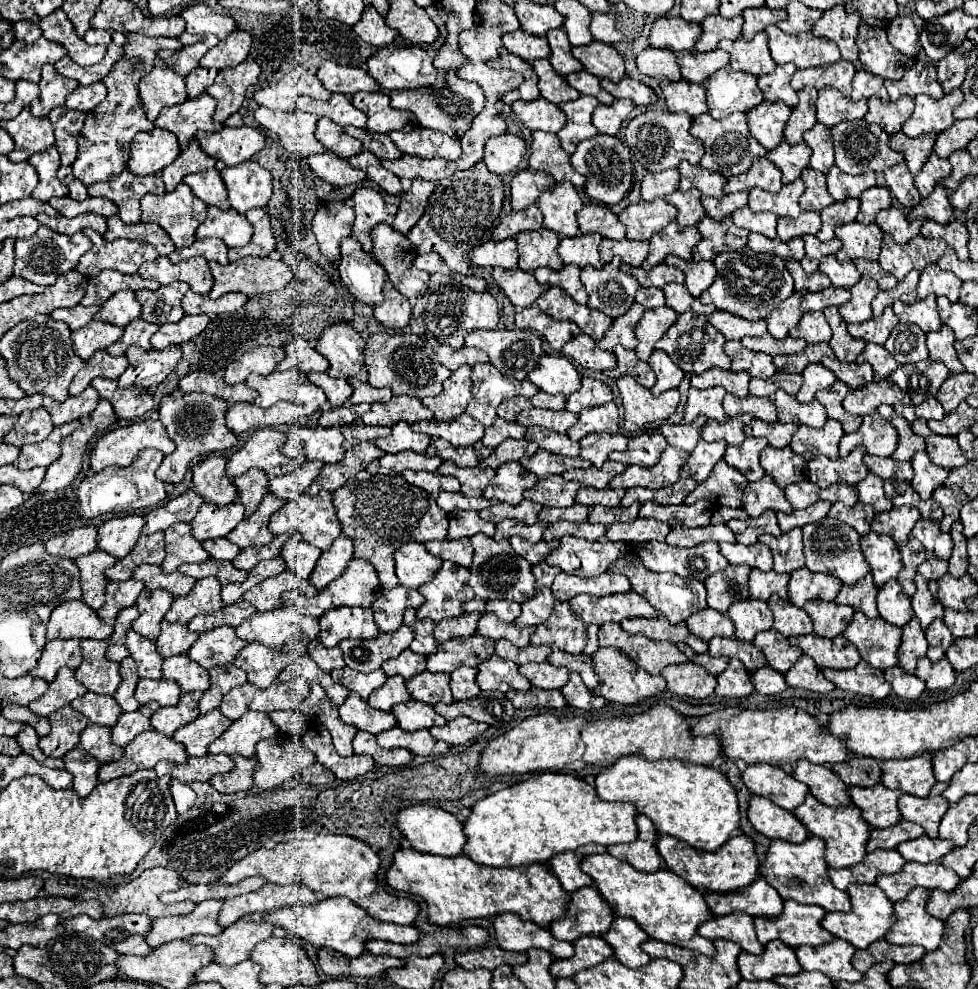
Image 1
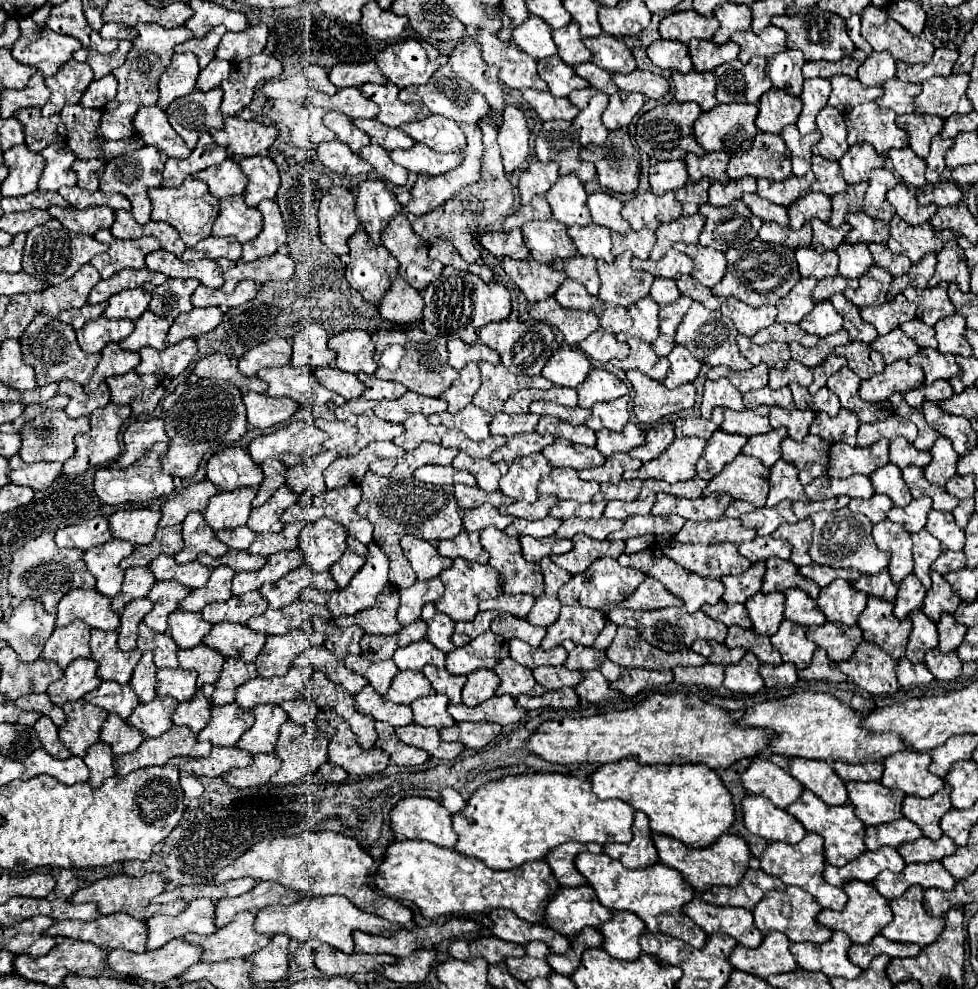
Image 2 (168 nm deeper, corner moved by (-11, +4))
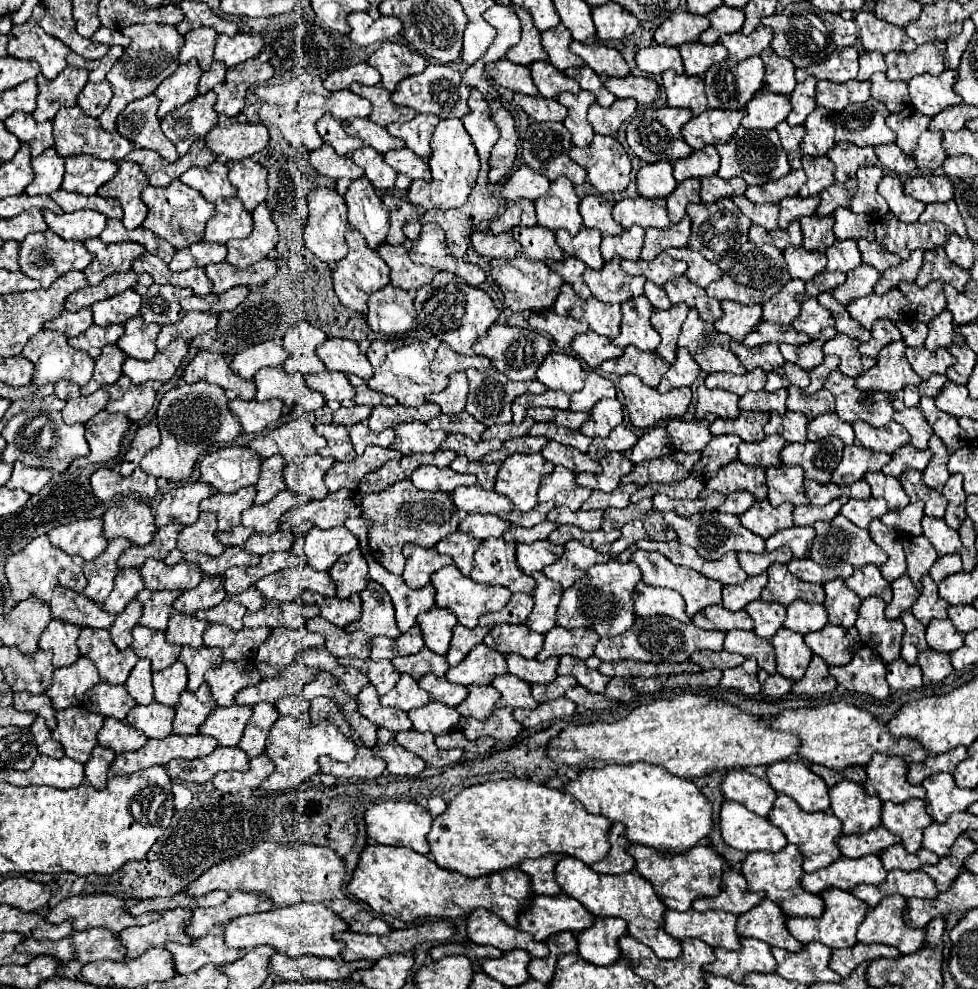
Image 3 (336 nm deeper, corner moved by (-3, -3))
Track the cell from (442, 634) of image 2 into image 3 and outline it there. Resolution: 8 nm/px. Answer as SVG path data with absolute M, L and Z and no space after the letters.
M439 607L419 615L419 627L423 629L423 637L425 637L425 647L445 655L449 649L449 641L451 641L451 633L453 627L457 625L457 619L451 611L443 611Z

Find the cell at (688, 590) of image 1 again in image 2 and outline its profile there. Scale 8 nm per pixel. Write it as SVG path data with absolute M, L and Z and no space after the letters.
M647 548L643 552L637 552L637 554L621 554L619 558L619 564L627 566L627 568L637 568L641 572L645 572L647 576L659 580L671 594L679 596L685 604L685 608L689 612L697 612L703 604L717 604L721 600L721 594L723 594L723 584L721 580L711 580L711 578L701 578L697 574L691 574L691 572L685 572L679 564L675 564L673 560L669 560L659 548Z

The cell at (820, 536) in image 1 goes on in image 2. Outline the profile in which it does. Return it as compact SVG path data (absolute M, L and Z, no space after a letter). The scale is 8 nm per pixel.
M841 508L835 512L815 512L813 520L813 542L809 554L815 564L835 566L835 568L853 568L861 574L879 574L879 570L887 568L889 556L881 552L871 536L873 522L859 512L851 512L849 508Z

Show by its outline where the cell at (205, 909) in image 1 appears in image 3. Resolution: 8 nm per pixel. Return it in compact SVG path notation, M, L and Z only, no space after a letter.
M171 909L149 925L129 927L121 931L117 939L127 947L127 957L135 959L143 955L149 947L163 947L167 941L191 943L193 939L185 933L189 919L191 909Z

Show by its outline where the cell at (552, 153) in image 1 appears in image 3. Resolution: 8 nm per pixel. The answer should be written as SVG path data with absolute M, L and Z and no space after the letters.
M531 123L523 137L523 161L545 175L549 181L567 177L573 185L581 185L587 171L569 157L571 133L563 123Z

